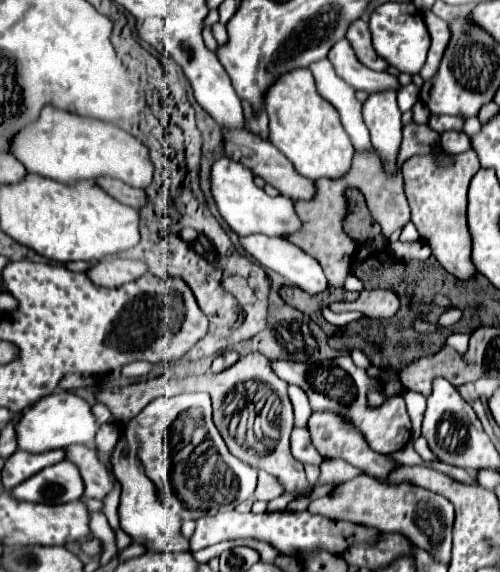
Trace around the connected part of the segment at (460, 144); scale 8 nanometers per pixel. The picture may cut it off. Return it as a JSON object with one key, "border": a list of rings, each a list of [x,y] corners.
{"border":[[[446,131],[440,135],[442,149],[448,153],[460,153],[470,149],[470,137],[464,135],[462,131]]]}

